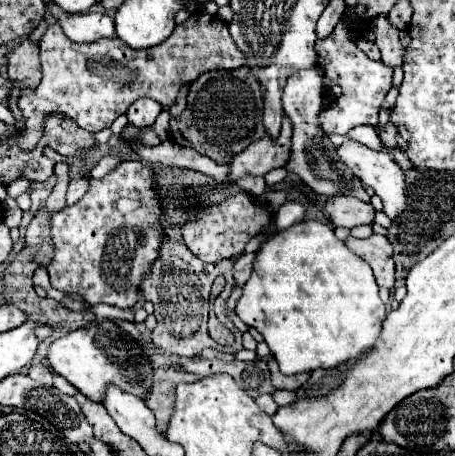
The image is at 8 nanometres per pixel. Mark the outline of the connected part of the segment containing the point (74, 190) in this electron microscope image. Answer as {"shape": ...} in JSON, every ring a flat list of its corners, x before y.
{"shape":[[85,177,71,179,69,181,69,187,67,187,67,205,77,203,87,193,87,187,89,187,89,181]]}

